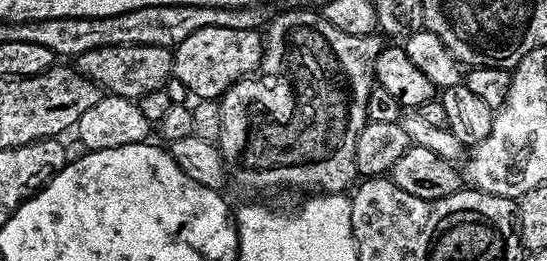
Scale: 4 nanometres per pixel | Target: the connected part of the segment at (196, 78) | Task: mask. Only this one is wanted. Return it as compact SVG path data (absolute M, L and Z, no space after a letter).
M205 27L195 31L190 38L177 45L173 51L173 74L183 85L188 94L198 100L216 100L237 81L256 72L264 56L262 34L258 30L243 28Z

